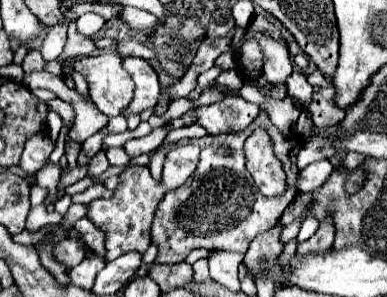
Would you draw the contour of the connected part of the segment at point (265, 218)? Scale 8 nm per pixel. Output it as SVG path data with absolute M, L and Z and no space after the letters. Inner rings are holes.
M260 109L259 116L250 124L247 130L239 134L219 134L219 136L205 136L195 140L201 148L201 162L197 166L197 172L177 190L167 192L153 218L151 226L151 240L159 244L159 256L157 264L175 264L183 262L185 256L193 248L207 248L207 250L231 250L245 254L249 248L249 242L279 224L285 208L297 198L299 194L299 168L295 164L297 154L303 146L301 138L285 136L270 122L264 109ZM264 127L267 130L273 144L275 154L283 162L285 174L287 174L287 194L279 198L267 198L259 192L259 188L253 184L251 174L247 172L243 164L243 140L256 130ZM219 148L227 148L229 154L219 154Z

